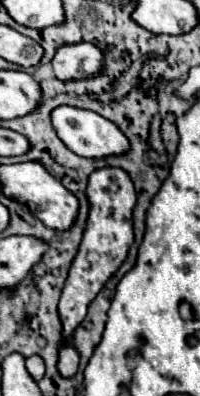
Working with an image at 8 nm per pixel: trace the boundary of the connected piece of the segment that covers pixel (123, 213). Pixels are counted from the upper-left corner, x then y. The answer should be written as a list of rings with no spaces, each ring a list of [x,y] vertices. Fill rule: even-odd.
[[[105,166],[95,170],[89,176],[86,195],[90,204],[87,226],[83,232],[83,240],[75,260],[69,270],[69,278],[65,282],[61,300],[59,300],[59,318],[63,322],[63,340],[59,348],[57,370],[63,378],[73,378],[73,352],[79,356],[75,346],[71,344],[75,328],[85,320],[89,302],[97,296],[97,292],[105,286],[105,282],[119,270],[127,252],[134,242],[133,208],[137,202],[137,194],[127,172],[115,166]],[[127,194],[127,196],[125,196]],[[99,200],[101,202],[99,202]]]

